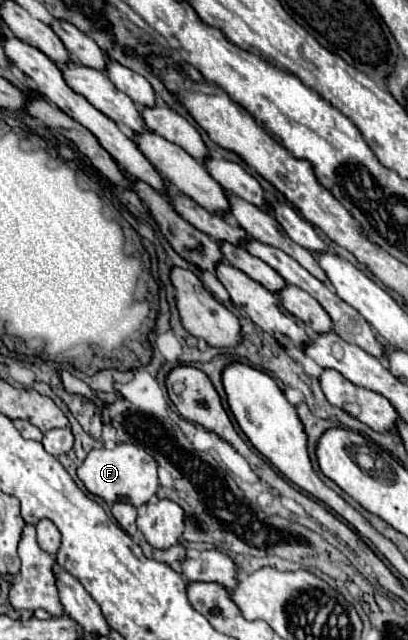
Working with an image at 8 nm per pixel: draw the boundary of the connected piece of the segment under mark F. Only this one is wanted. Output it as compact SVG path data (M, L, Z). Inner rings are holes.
M121 443L113 449L93 449L93 453L89 453L85 463L79 467L77 475L89 493L105 499L107 503L117 501L117 497L127 497L123 501L139 507L147 503L149 497L155 495L159 489L157 461L145 449L131 443Z

